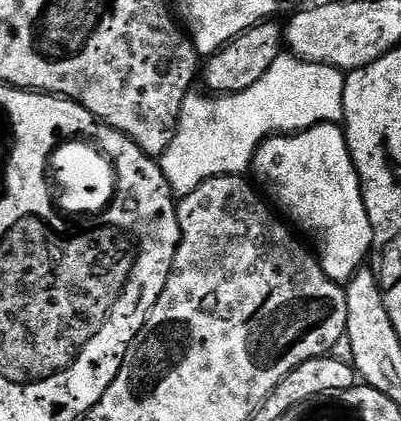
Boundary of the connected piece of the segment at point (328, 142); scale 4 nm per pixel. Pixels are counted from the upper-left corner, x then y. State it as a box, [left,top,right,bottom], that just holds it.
[254,124,375,283]

